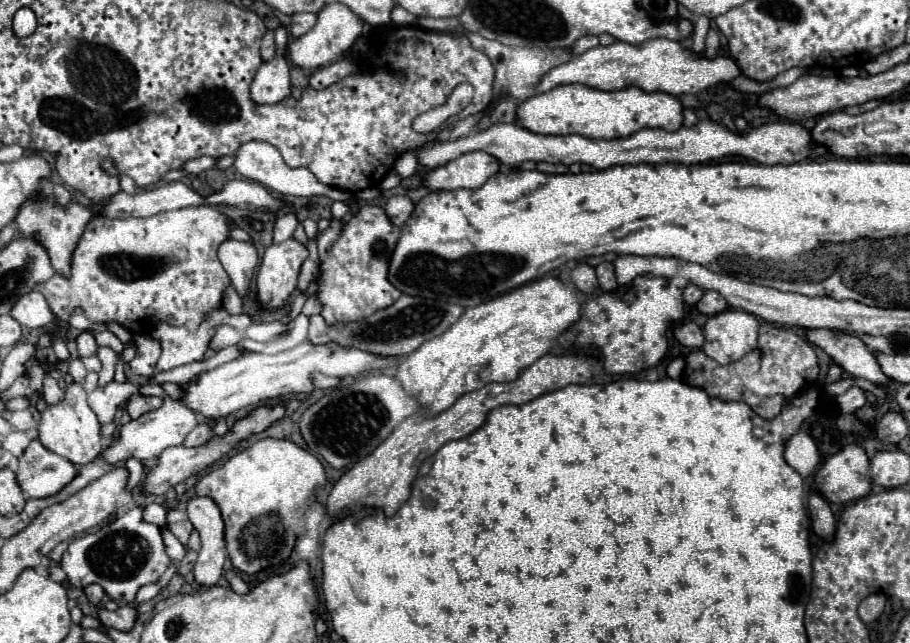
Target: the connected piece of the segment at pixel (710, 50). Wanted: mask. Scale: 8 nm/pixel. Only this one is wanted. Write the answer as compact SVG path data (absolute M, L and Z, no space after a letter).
M714 29L708 31L708 37L706 37L706 57L708 59L714 59L718 55L718 49L720 49L720 41L718 41L718 33Z

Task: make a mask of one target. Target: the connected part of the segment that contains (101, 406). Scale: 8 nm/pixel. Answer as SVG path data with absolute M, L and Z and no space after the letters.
M110 381L108 385L98 387L92 393L88 393L88 403L100 423L110 423L114 419L118 405L130 399L132 395L136 395L138 391L140 391L140 385Z

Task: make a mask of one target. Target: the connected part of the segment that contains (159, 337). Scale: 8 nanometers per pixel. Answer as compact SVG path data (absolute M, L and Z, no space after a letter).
M214 309L204 323L198 327L196 333L190 333L184 327L170 327L166 323L158 323L152 331L152 337L162 345L162 355L158 359L156 369L158 371L170 371L178 365L194 363L204 357L204 351L208 349L208 341L214 335L216 327L220 325L234 325L236 329L246 329L252 319L250 317L232 317L226 313L226 309Z

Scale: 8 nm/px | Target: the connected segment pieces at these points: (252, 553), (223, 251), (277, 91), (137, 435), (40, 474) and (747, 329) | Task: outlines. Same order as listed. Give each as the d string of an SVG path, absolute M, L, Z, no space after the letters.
M262 439L262 441L254 443L252 447L232 455L220 467L214 467L208 473L204 473L194 489L196 489L196 495L212 497L218 503L218 507L222 509L224 523L226 523L226 543L228 543L228 553L230 553L232 565L236 569L252 575L268 565L280 563L290 557L290 553L294 549L294 541L296 541L296 533L294 533L296 519L298 519L304 503L310 499L312 491L316 489L316 485L325 485L326 482L326 473L324 473L322 463L318 461L318 457L314 457L312 453L308 453L306 449L298 447L292 441Z
M226 239L226 243L222 243L222 247L218 249L218 257L240 297L248 295L250 281L246 281L246 275L254 275L254 269L258 265L256 247L252 243Z
M278 27L274 31L276 37L276 57L268 63L262 63L256 73L250 93L256 104L275 104L286 97L290 97L290 73L286 61L286 47L288 47L288 31L286 27Z
M164 397L164 403L160 409L156 411L150 411L146 415L142 415L140 419L134 419L126 425L122 425L120 429L120 437L114 441L114 445L108 445L104 451L102 451L102 459L106 463L118 463L118 461L124 461L128 457L136 457L140 461L154 461L158 459L158 455L166 449L166 447L172 447L172 445L182 445L182 441L186 439L186 435L198 425L198 419L196 419L196 413L186 407L182 401L176 401L172 397Z
M34 439L20 457L18 483L22 491L34 499L60 493L76 475L78 467L74 463L48 451L38 439Z
M740 309L712 315L704 325L706 343L702 351L720 365L738 361L758 347L758 327L758 319Z

